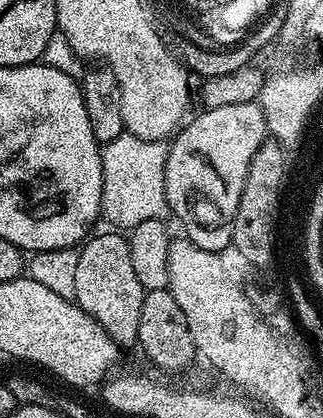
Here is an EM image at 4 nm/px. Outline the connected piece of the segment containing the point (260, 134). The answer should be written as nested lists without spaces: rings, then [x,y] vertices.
[[[256,102],[204,108],[196,117],[194,116],[175,133],[174,139],[167,145],[165,194],[168,199],[168,211],[173,217],[176,215],[177,222],[184,227],[183,235],[192,240],[194,246],[223,253],[224,247],[227,249],[231,245],[232,223],[238,214],[238,202],[246,186],[250,162],[266,142],[268,123],[263,110]]]

